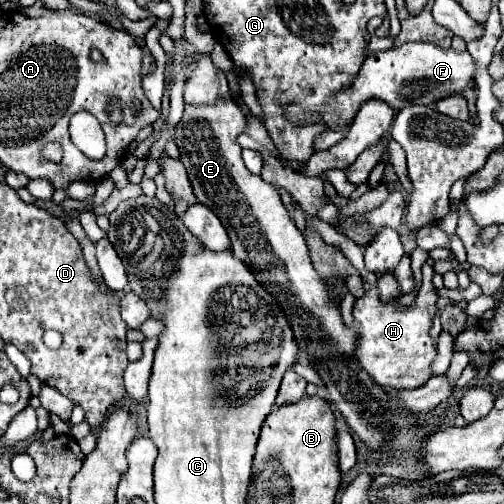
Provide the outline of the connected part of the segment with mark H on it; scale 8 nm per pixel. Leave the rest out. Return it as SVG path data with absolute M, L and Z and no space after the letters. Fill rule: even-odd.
M318 217L312 219L312 225L327 244L341 248L346 258L362 274L364 281L371 285L370 290L366 290L366 294L362 298L358 298L354 304L354 320L358 322L356 360L360 362L360 366L384 388L414 390L414 388L424 386L424 382L432 376L430 364L436 358L436 342L430 338L430 328L432 328L432 320L436 316L438 290L432 284L430 264L422 266L422 286L416 294L416 300L408 308L396 300L386 304L386 302L380 302L377 276L365 268L362 249ZM428 302L432 302L432 318L428 314Z

